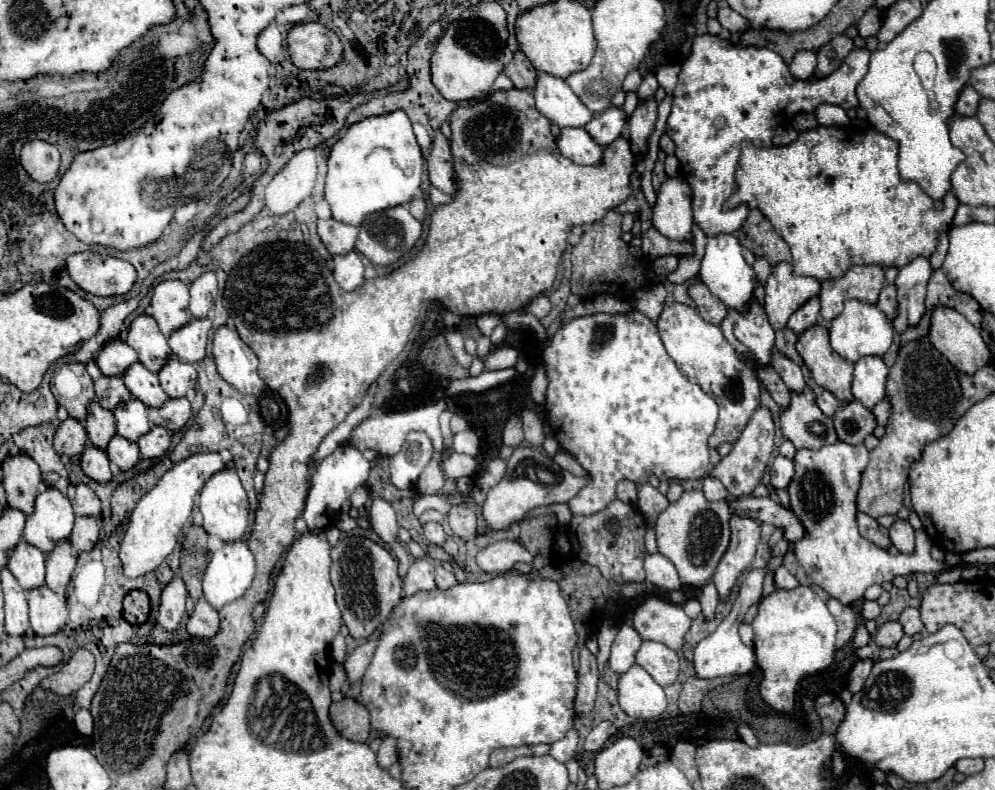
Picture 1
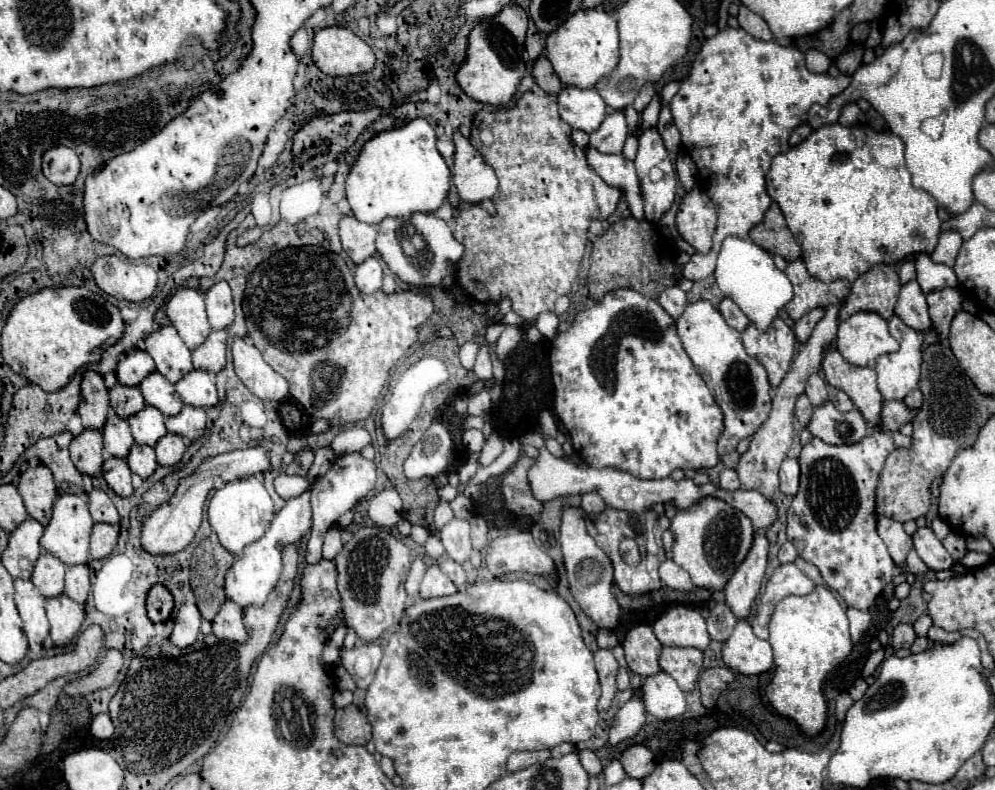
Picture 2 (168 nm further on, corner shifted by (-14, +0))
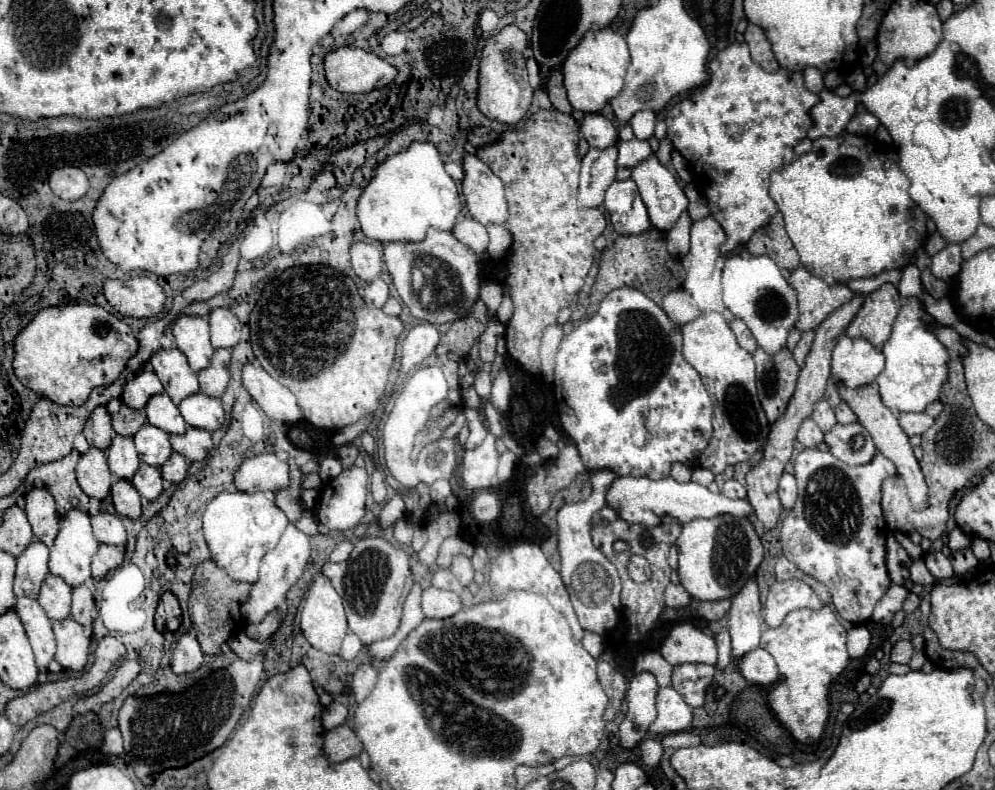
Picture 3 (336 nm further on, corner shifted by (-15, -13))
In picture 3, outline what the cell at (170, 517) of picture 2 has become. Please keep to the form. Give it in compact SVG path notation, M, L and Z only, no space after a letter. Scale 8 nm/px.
M275 453L255 455L245 459L235 473L235 485L239 491L281 491L291 485L287 461L277 459Z

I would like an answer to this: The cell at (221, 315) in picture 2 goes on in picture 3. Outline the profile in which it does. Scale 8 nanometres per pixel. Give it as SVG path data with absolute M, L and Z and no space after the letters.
M215 309L209 315L209 325L211 325L211 343L215 349L219 347L231 349L239 343L241 323L229 309Z

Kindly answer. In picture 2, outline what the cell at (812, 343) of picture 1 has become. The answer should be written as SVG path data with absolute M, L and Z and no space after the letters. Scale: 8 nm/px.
M828 348L824 352L822 370L830 386L844 390L856 408L862 412L868 426L876 426L880 422L882 396L876 388L876 372L868 366L854 366L842 358L836 348Z

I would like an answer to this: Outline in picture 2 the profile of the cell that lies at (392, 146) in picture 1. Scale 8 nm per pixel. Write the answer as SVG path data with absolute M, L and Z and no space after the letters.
M414 118L412 122L400 128L376 134L364 144L364 148L358 154L358 160L354 162L346 178L346 200L356 220L366 224L378 224L388 216L408 218L414 212L434 212L446 200L448 188L450 188L450 170L440 152L436 150L436 134L424 118Z

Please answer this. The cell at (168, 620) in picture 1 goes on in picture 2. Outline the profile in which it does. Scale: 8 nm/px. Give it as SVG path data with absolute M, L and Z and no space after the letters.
M186 602L178 610L170 640L176 646L186 648L186 646L190 646L196 640L198 632L200 632L200 610L198 610L198 606L194 602Z

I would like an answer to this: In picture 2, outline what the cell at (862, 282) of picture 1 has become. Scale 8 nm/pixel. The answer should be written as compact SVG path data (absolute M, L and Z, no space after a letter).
M872 266L852 282L850 294L844 298L840 308L840 320L846 320L860 310L878 312L882 318L890 320L894 316L900 286L902 284L898 280L898 270L894 266Z

